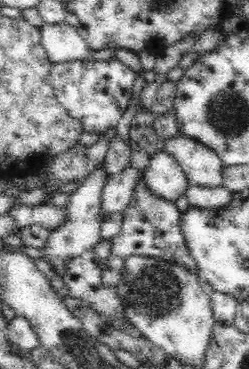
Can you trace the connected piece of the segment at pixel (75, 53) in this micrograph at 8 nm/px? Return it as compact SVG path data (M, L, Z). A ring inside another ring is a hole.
M43 23L39 29L41 44L53 63L90 60L91 49L88 42L69 23Z

